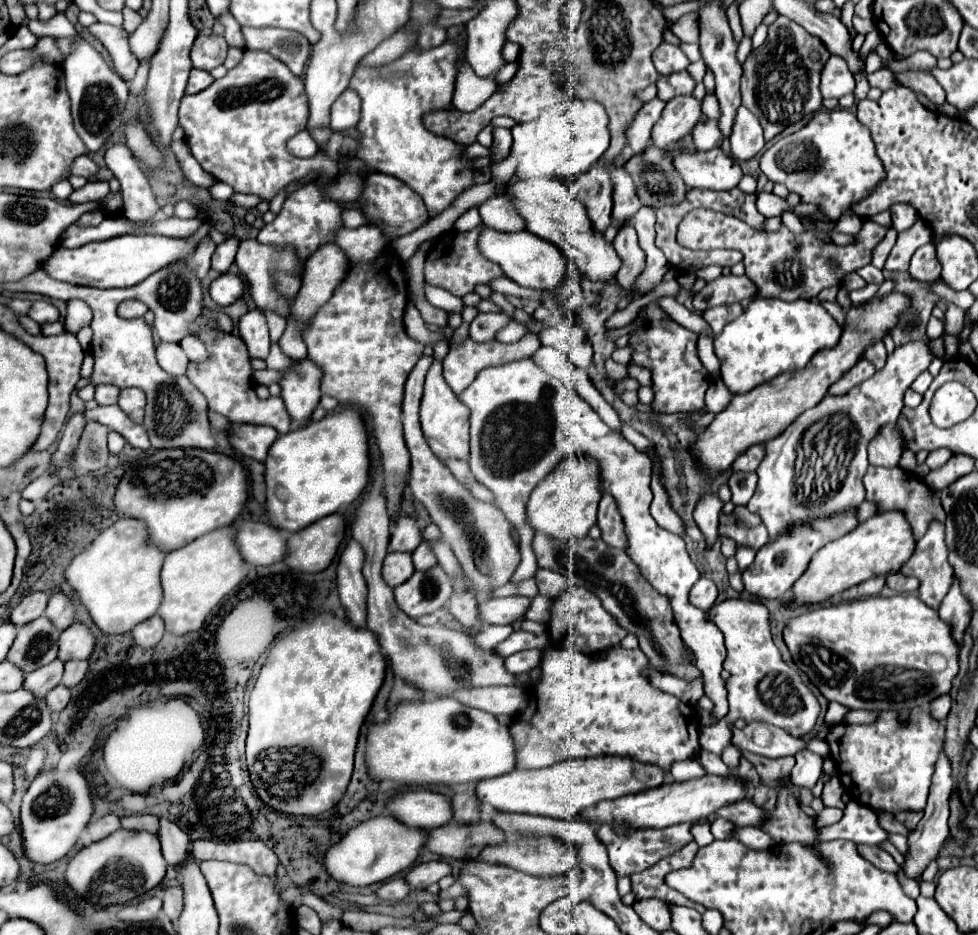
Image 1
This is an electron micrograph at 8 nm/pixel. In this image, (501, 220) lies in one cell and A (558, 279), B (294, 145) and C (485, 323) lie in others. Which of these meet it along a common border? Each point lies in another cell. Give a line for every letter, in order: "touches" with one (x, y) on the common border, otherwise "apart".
A: touches (504, 231)
B: apart
C: apart

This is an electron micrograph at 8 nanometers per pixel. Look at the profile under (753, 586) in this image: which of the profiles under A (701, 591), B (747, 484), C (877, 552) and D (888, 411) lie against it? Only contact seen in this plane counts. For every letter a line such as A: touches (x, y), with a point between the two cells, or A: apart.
A: apart
B: apart
C: touches (818, 550)
D: touches (810, 523)

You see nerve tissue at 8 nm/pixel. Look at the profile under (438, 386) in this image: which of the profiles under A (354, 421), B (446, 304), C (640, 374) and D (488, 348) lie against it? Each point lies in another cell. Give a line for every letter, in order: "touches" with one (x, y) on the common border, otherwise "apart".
A: apart
B: apart
C: apart
D: touches (445, 379)

